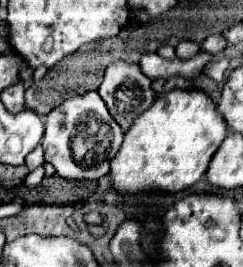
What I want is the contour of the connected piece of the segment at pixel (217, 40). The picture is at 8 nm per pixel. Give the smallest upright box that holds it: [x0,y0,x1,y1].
[200,35,226,55]

